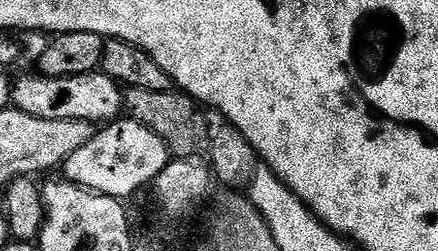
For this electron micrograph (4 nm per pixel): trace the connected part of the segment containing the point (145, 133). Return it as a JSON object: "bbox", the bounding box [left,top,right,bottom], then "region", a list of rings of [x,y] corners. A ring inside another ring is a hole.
{"bbox":[64,119,171,199],"region":[[[118,119],[98,128],[93,137],[65,160],[64,180],[74,181],[92,193],[102,193],[108,197],[126,199],[141,188],[152,186],[158,175],[171,160],[168,147],[147,127],[132,119]]]}

